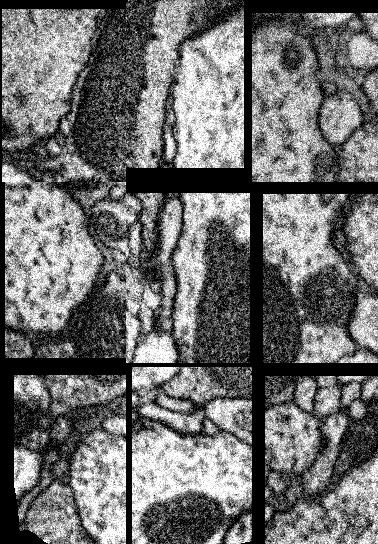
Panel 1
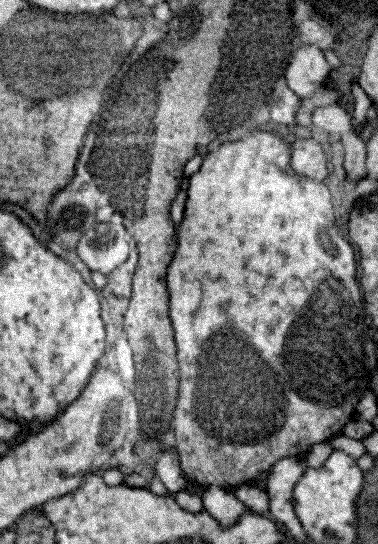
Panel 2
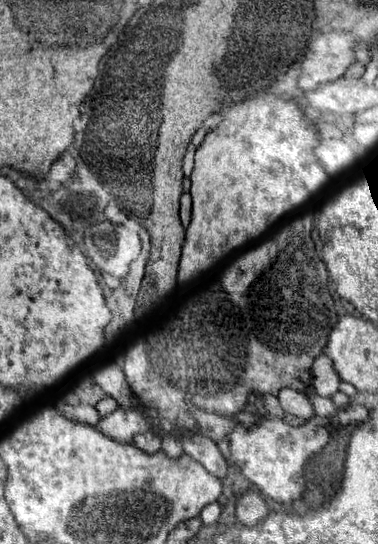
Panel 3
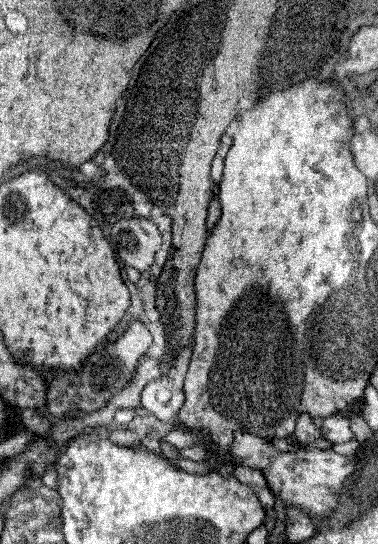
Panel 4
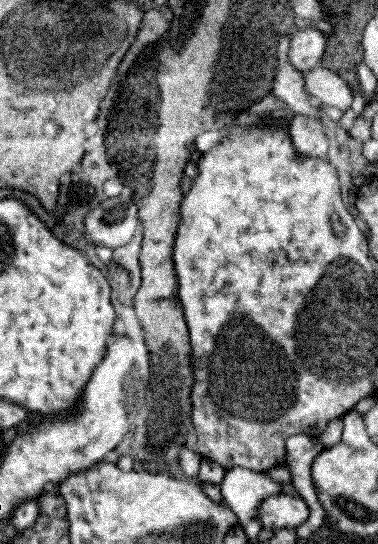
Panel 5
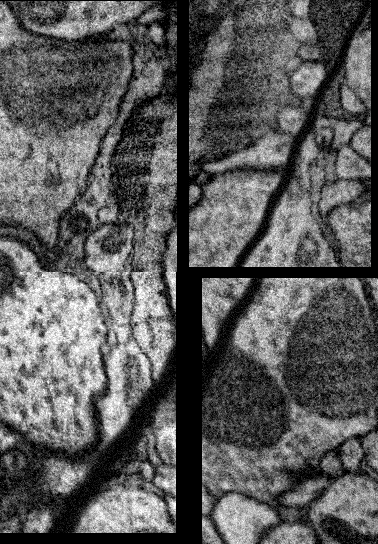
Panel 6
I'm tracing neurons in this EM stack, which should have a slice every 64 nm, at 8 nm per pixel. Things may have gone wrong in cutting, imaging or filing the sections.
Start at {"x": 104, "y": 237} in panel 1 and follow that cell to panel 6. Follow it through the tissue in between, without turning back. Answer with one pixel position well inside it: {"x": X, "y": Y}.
{"x": 107, "y": 249}

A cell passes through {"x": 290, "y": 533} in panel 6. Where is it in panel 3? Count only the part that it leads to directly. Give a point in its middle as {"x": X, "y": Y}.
{"x": 72, "y": 484}

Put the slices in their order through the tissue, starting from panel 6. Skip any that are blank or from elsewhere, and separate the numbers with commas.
6, 5, 2, 3, 4, 1

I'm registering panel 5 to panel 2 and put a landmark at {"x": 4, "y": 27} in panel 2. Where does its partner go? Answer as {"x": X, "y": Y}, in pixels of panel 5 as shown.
{"x": 7, "y": 11}

